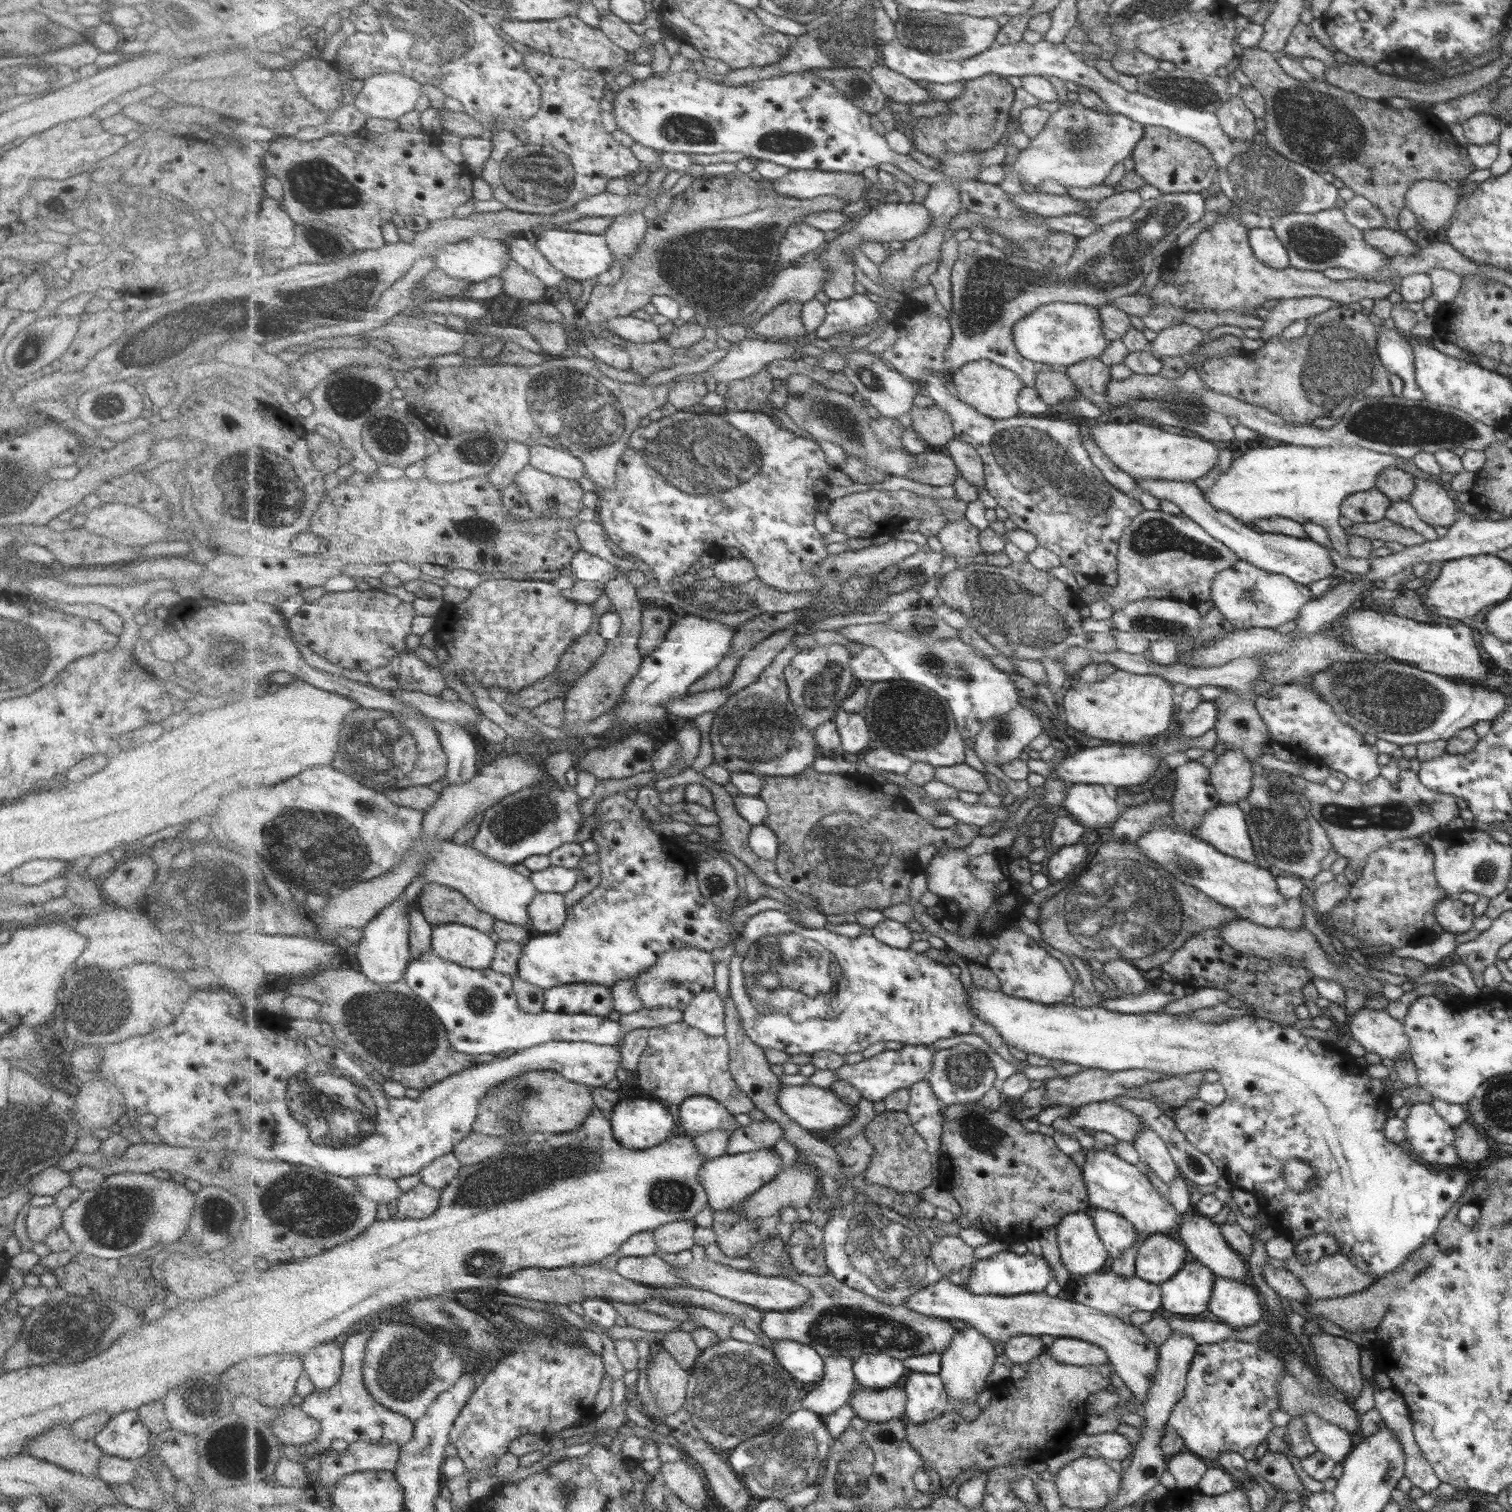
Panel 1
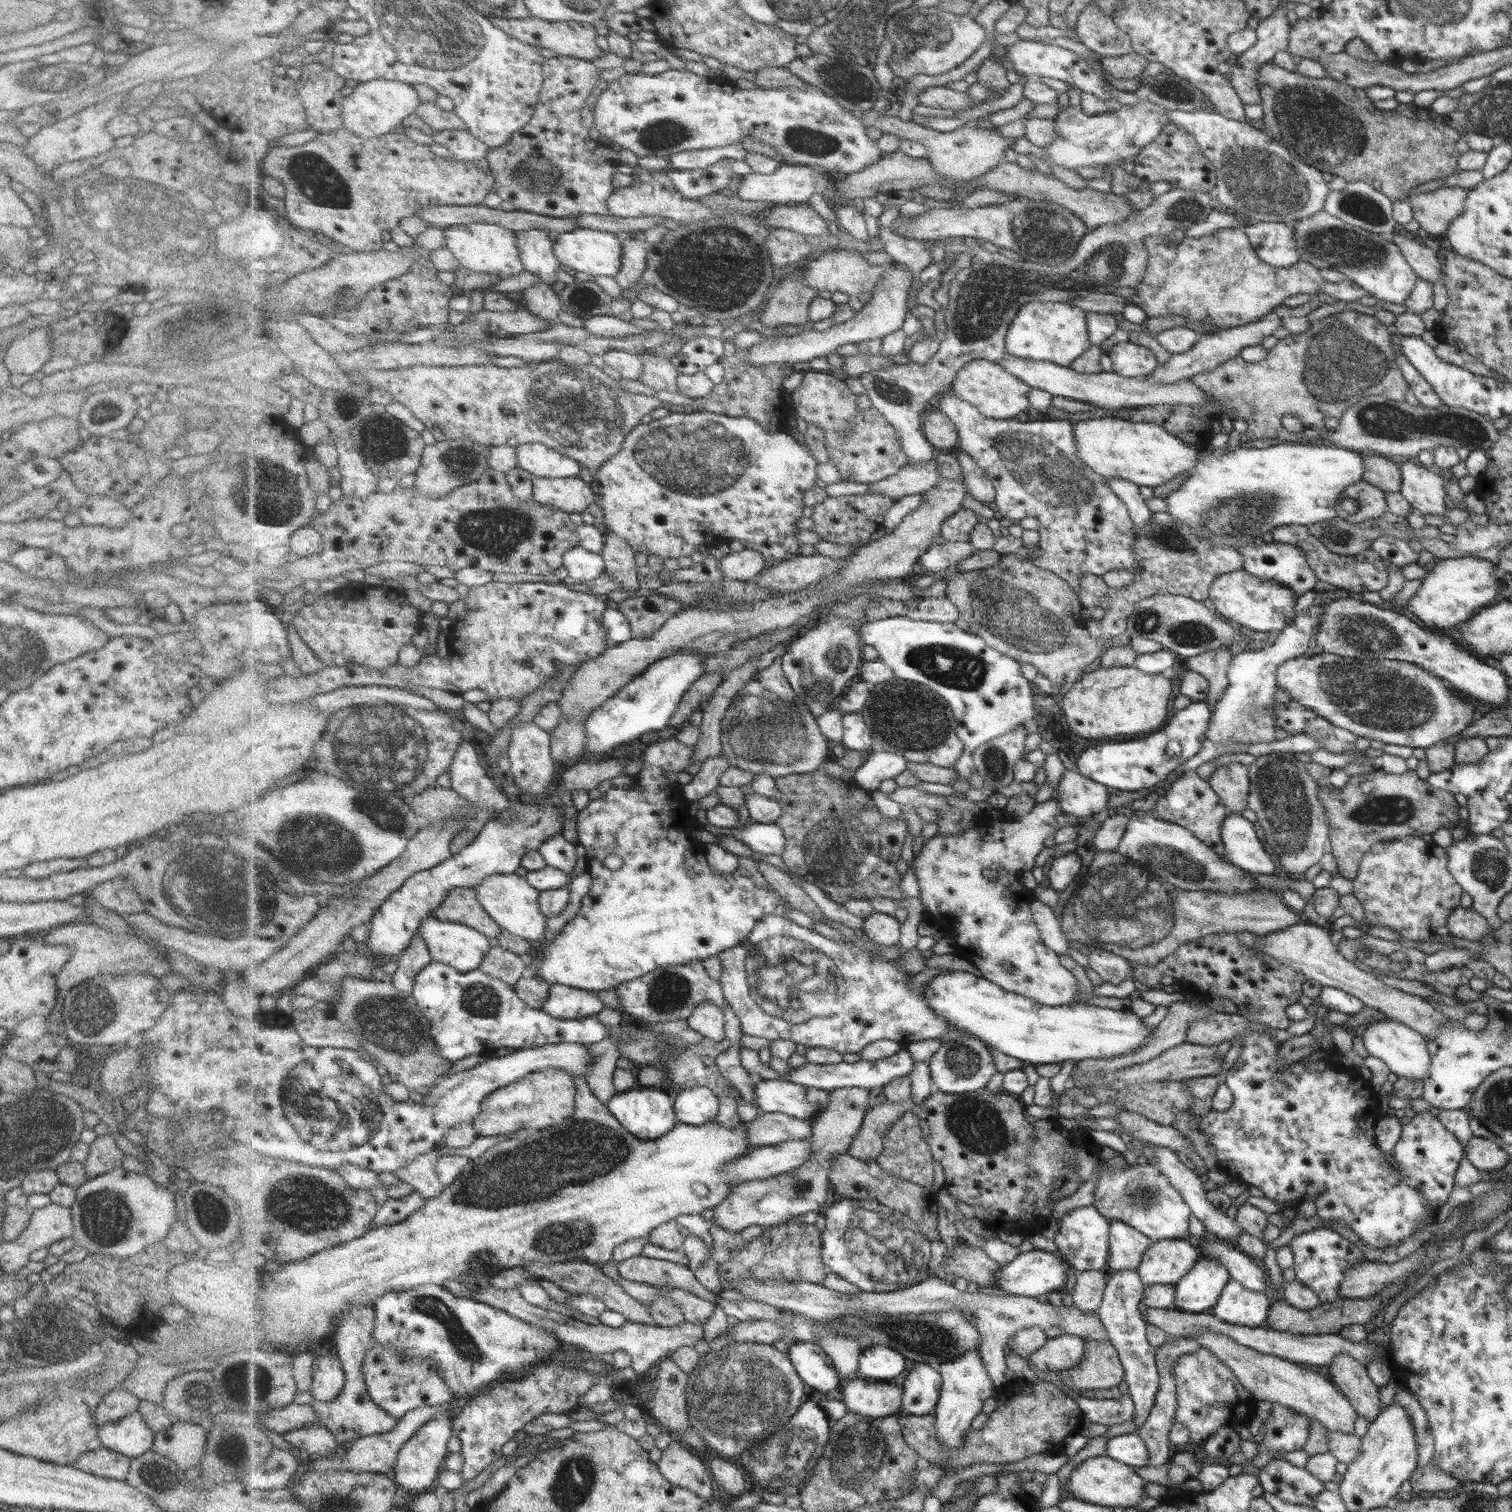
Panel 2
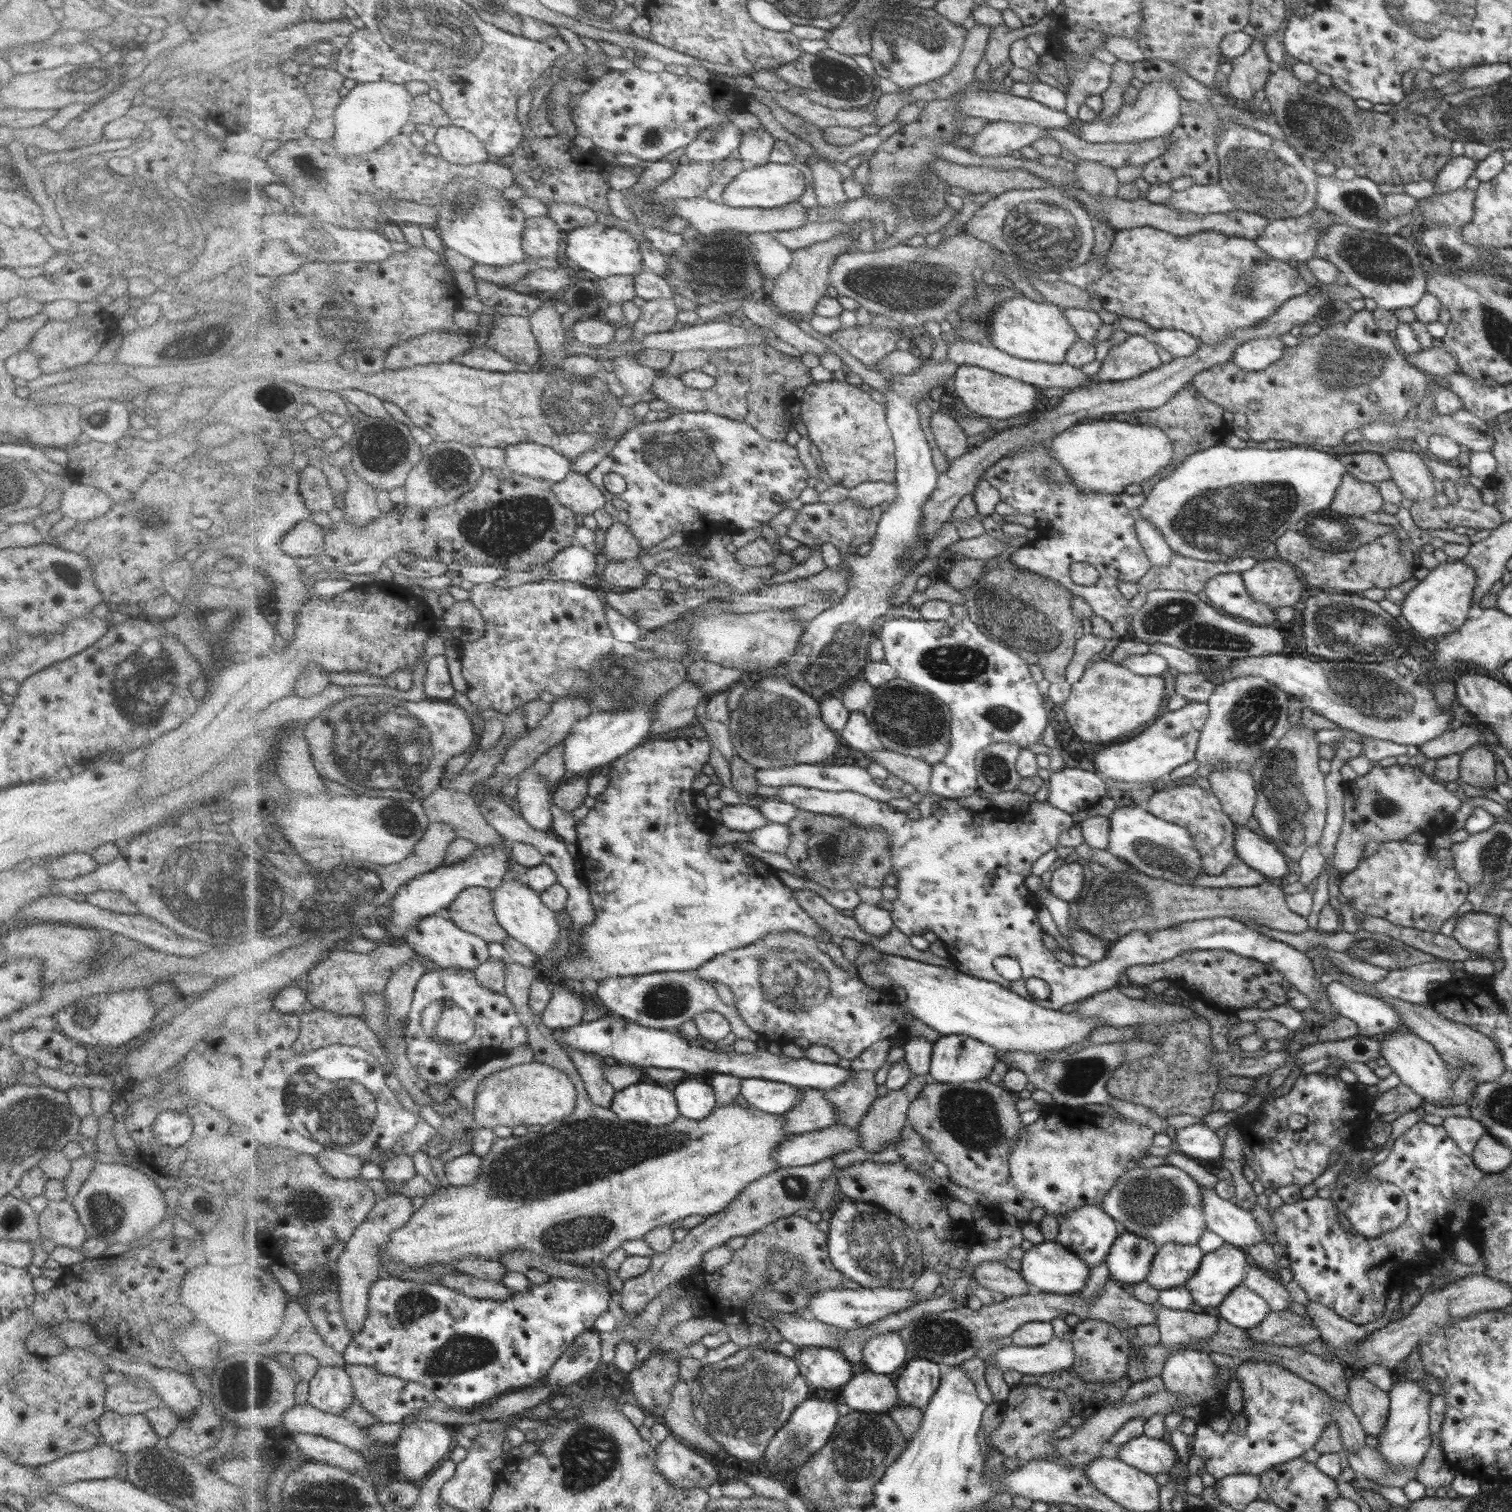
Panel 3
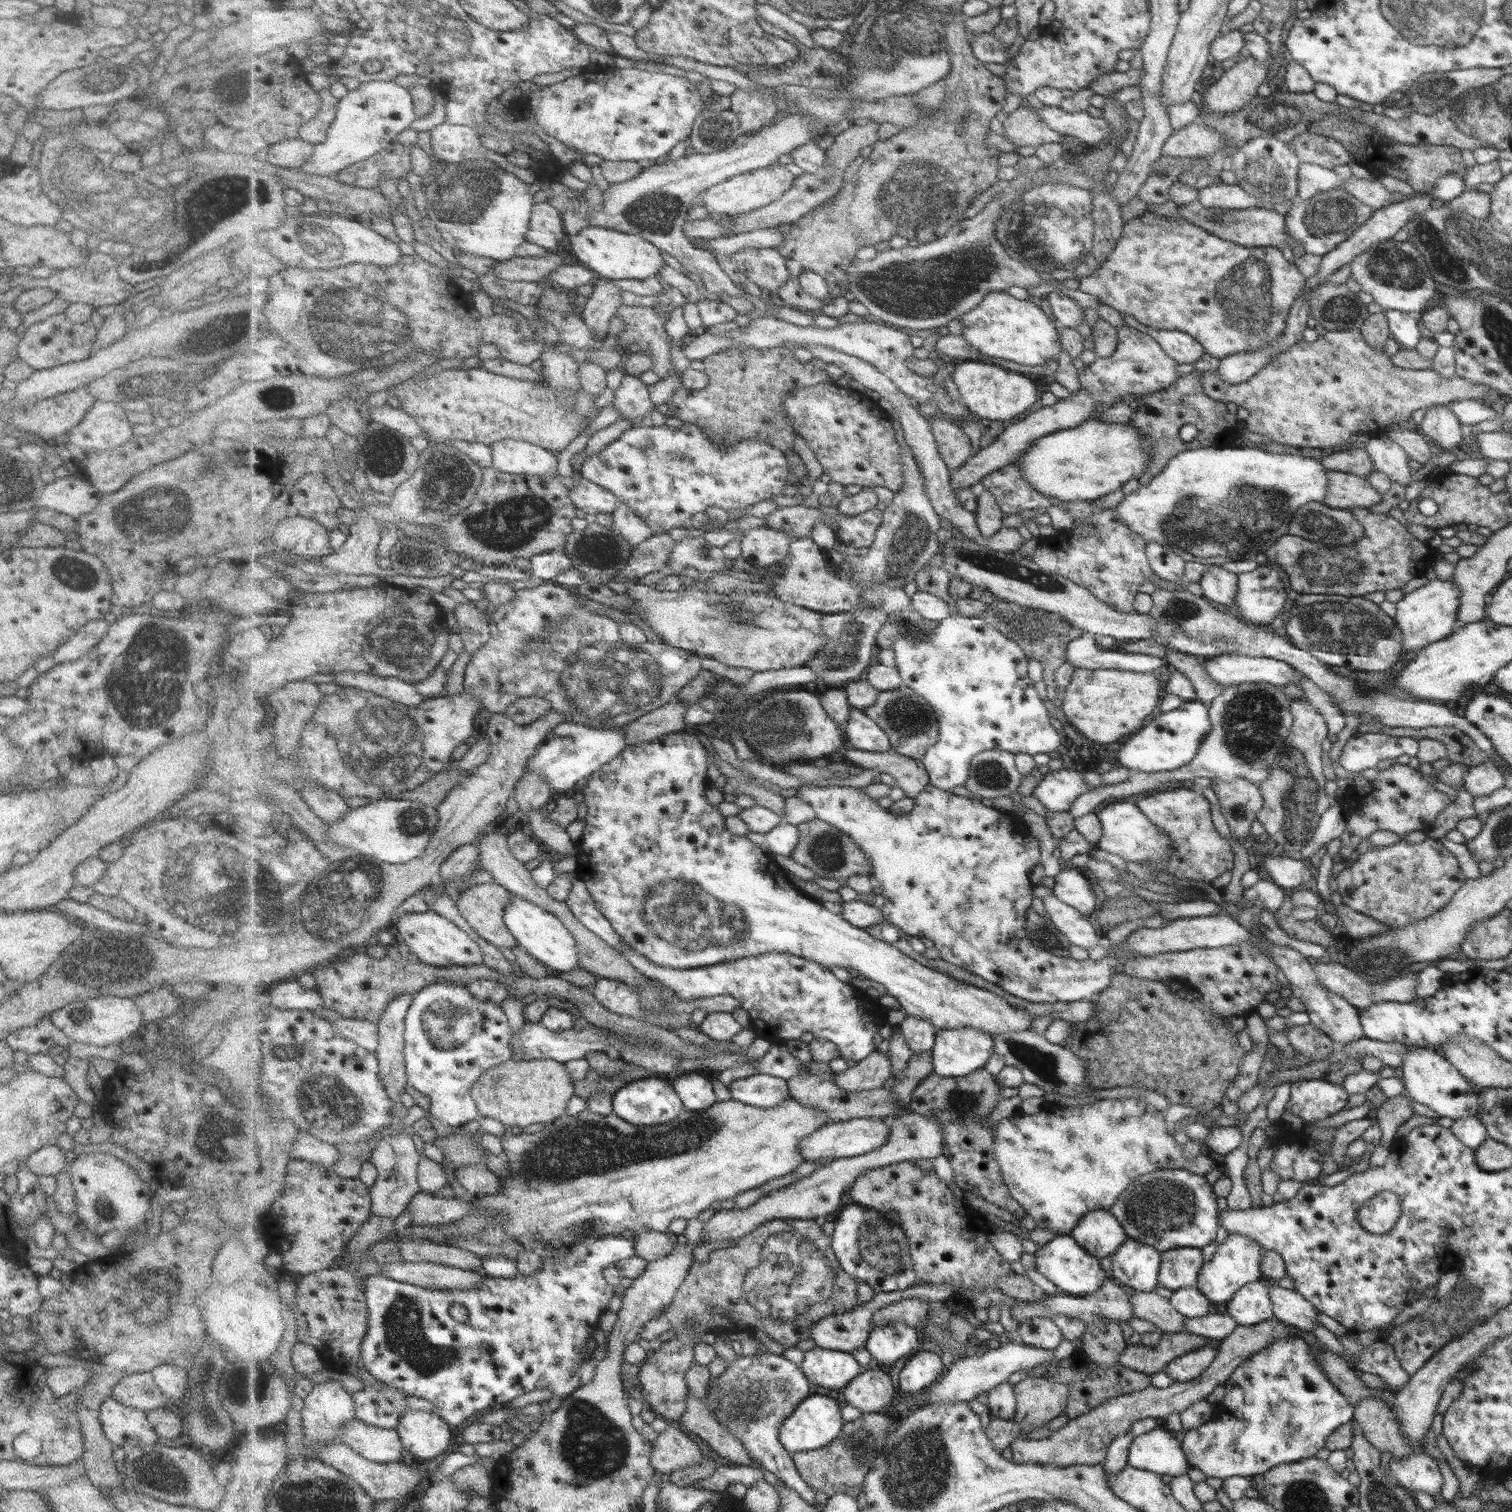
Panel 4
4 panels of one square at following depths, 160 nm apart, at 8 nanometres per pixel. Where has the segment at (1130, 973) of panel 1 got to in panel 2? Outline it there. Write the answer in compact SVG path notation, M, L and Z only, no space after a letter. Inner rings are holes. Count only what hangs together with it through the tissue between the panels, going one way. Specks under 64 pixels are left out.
M1090 947L1089 964L1094 972L1097 972L1103 982L1110 982L1112 986L1118 986L1125 982L1133 970L1133 964L1125 958L1102 948Z

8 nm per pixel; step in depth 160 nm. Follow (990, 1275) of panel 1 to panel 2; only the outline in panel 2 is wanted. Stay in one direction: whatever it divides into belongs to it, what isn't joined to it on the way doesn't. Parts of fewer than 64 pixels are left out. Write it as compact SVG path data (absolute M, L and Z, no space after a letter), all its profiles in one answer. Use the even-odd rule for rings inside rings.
M1032 1250L1031 1252L1020 1253L1014 1261L1008 1263L998 1274L998 1288L1002 1291L1016 1296L1029 1296L1038 1298L1044 1294L1050 1294L1054 1291L1060 1292L1068 1279L1068 1270L1070 1265L1062 1263L1062 1256L1054 1255L1052 1252L1044 1250Z

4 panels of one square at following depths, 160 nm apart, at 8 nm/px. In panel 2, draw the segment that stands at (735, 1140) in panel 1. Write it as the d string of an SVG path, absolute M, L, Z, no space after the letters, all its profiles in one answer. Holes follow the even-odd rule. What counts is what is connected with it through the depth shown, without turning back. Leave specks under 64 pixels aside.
M783 1112L760 1114L747 1122L747 1135L751 1146L774 1146L790 1140L802 1140L813 1136L813 1124Z

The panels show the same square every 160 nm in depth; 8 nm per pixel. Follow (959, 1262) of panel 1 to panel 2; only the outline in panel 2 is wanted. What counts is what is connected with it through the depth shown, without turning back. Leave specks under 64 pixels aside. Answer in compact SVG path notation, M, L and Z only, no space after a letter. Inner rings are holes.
M960 1241L955 1246L954 1255L948 1266L940 1266L938 1277L947 1279L948 1275L956 1275L972 1281L980 1287L998 1287L998 1274L1004 1266L992 1260L986 1250L966 1245Z

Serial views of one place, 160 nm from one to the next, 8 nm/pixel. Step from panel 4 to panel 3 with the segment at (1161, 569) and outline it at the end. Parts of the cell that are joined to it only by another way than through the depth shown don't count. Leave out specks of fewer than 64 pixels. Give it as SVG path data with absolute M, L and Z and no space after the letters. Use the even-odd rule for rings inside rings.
M1138 509L1133 510L1133 513L1139 542L1143 545L1147 557L1151 559L1151 564L1154 566L1168 564L1174 552L1170 545L1165 542L1162 532L1158 530L1158 527L1152 521L1138 514Z

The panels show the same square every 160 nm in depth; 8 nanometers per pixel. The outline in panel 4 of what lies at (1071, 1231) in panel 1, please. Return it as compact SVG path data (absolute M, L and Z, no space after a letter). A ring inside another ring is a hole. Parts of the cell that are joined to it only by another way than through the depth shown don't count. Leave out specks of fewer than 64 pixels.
M1104 1210L1084 1214L1069 1236L1098 1260L1112 1257L1128 1240L1123 1224L1110 1211Z

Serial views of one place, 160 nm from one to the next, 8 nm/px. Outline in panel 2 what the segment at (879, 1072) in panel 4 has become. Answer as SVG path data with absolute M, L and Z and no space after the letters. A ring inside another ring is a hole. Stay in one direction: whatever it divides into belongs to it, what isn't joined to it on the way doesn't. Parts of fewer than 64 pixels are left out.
M865 1088L838 1089L832 1091L832 1094L831 1105L813 1124L815 1145L811 1157L800 1168L789 1173L734 1187L726 1201L715 1209L713 1224L720 1224L732 1232L742 1232L750 1226L774 1227L790 1223L792 1218L804 1216L808 1212L819 1213L834 1189L830 1176L832 1159L849 1152L871 1108L868 1104L871 1100L870 1090Z

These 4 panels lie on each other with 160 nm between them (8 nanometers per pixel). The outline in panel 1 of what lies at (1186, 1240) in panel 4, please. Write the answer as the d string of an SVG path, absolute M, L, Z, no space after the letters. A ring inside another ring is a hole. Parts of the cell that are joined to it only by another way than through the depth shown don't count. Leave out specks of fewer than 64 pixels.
M1089 1150L1084 1156L1084 1166L1081 1168L1087 1193L1090 1198L1090 1208L1110 1210L1126 1218L1141 1235L1169 1234L1176 1228L1175 1208L1168 1197L1162 1198L1148 1176L1138 1165L1132 1165L1120 1159L1116 1153L1105 1150Z

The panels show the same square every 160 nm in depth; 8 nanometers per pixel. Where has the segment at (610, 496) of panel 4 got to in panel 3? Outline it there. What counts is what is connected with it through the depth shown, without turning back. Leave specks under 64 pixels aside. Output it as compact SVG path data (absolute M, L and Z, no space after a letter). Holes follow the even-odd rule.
M572 471L566 480L552 485L560 502L578 514L594 514L607 505L606 495L591 481L589 475Z

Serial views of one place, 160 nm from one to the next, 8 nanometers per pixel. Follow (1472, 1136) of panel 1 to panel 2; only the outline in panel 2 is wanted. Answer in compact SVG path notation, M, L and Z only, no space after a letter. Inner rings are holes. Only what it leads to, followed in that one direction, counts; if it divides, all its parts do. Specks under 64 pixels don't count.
M1478 1136L1470 1138L1463 1150L1467 1159L1479 1171L1487 1174L1499 1173L1511 1157L1493 1141Z

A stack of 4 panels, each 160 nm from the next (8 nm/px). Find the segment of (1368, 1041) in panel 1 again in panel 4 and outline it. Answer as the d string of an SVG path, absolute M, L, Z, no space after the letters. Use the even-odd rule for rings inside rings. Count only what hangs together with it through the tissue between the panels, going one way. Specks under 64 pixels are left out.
M1406 1047L1401 1060L1404 1088L1409 1097L1437 1112L1440 1117L1468 1118L1476 1116L1479 1110L1478 1089L1460 1071L1448 1062L1438 1050L1430 1047Z

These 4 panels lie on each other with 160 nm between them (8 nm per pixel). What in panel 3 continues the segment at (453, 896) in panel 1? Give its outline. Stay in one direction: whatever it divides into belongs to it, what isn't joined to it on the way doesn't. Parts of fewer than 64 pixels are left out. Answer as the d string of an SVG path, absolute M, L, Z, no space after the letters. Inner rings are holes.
M490 888L463 890L445 914L464 930L480 935L488 942L504 944L511 937L497 917L495 894Z

